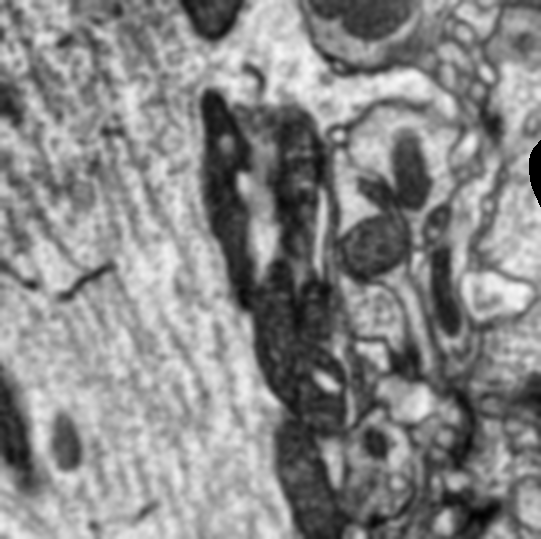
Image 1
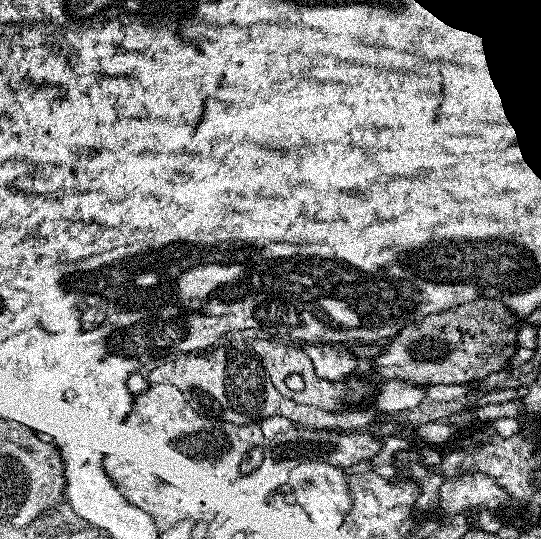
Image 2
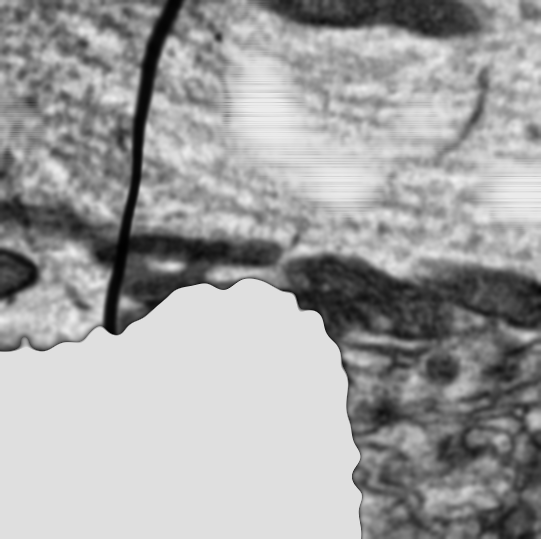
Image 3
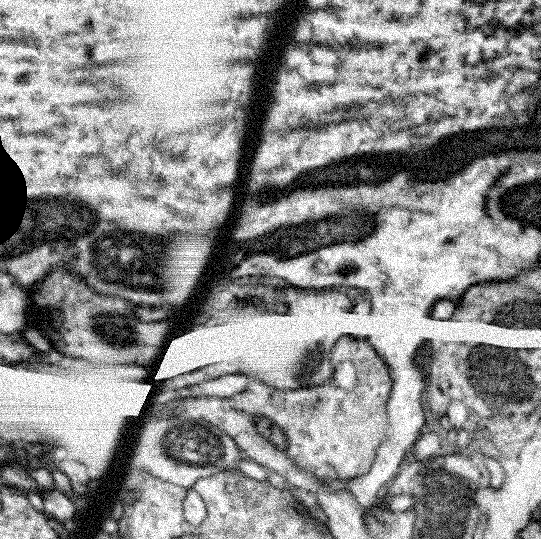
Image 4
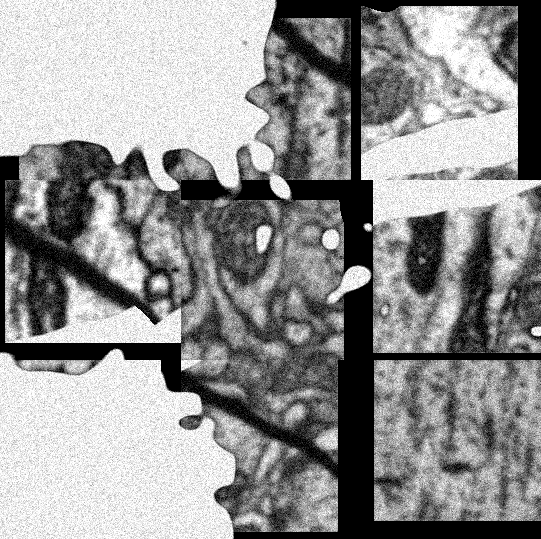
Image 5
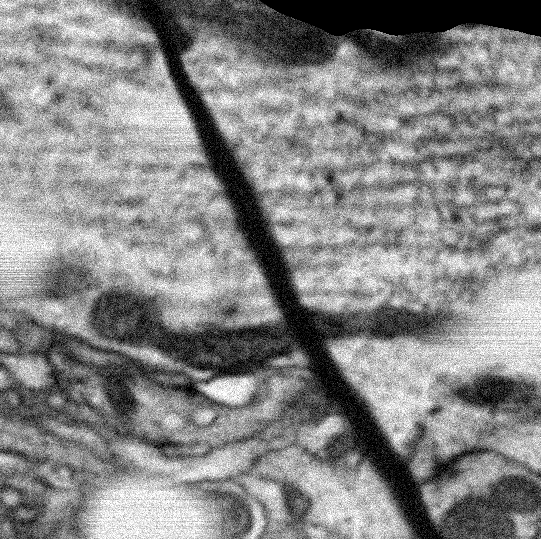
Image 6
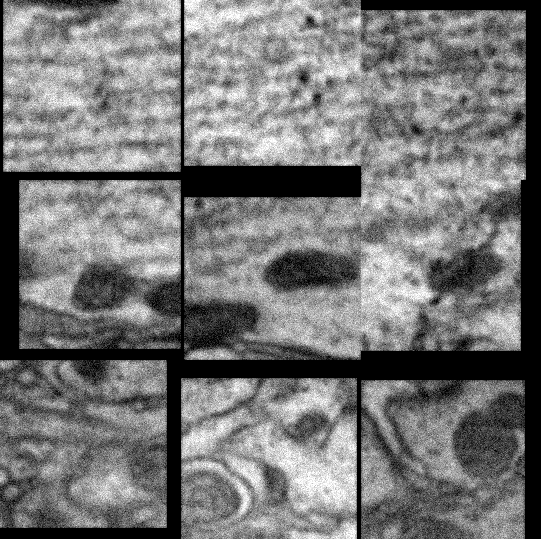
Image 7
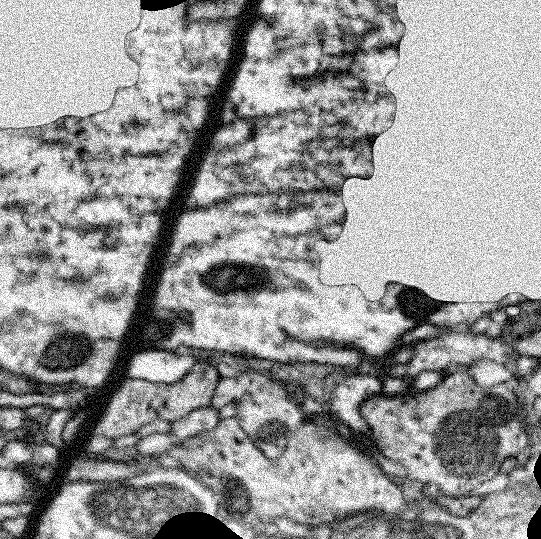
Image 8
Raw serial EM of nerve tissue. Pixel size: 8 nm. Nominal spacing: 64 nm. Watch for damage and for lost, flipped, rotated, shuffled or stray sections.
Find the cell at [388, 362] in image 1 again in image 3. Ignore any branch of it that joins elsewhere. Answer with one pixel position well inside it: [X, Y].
[375, 360]

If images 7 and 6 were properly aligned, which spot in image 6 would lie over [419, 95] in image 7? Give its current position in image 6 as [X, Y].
[465, 180]

